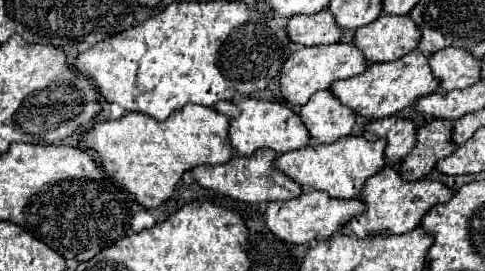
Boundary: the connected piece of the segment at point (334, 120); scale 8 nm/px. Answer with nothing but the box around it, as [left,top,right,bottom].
[300,90,356,144]

